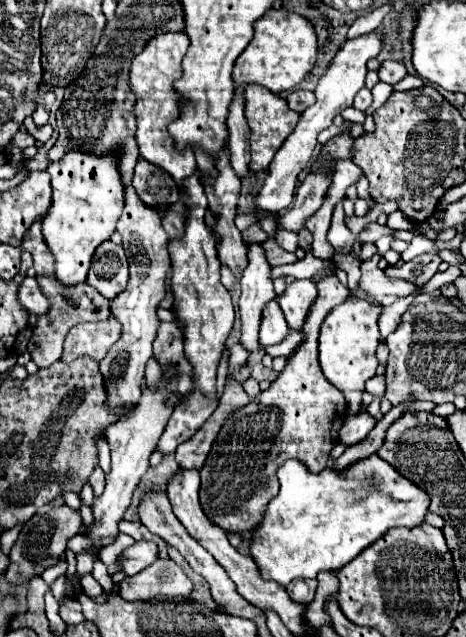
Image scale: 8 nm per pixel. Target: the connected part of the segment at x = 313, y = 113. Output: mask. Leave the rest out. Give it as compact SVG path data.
M370 32L364 34L360 38L354 40L346 40L344 46L338 50L338 54L334 56L334 60L330 62L330 68L322 74L314 94L316 94L316 104L312 104L308 110L302 112L294 132L286 138L286 142L280 146L280 150L276 152L274 160L268 166L268 176L264 180L264 186L258 194L256 200L256 210L268 210L268 212L278 212L284 210L292 204L294 198L294 188L296 188L296 178L298 174L308 168L314 148L318 146L318 134L328 128L334 120L334 116L338 116L346 106L352 106L354 96L358 94L360 88L364 88L364 78L366 78L366 62L370 58L374 58L382 48L380 36Z

